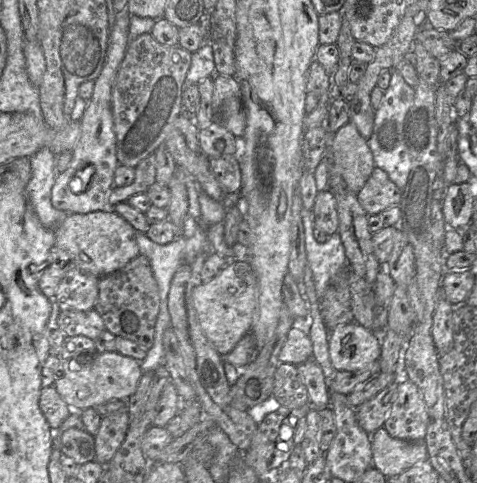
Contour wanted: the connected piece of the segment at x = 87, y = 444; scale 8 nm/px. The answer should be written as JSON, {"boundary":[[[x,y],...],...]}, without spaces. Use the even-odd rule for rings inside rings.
{"boundary":[[[69,428],[60,433],[61,451],[79,465],[95,461],[95,436],[79,428]]]}

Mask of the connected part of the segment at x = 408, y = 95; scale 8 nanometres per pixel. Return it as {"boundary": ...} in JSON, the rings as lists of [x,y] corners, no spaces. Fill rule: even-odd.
{"boundary":[[[392,69],[390,85],[385,90],[380,106],[375,110],[373,132],[368,139],[375,166],[387,172],[389,178],[402,190],[414,168],[414,158],[405,131],[405,119],[414,99],[415,88],[410,86],[397,70]]]}

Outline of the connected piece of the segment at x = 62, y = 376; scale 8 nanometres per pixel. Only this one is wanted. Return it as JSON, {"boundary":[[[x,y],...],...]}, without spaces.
{"boundary":[[[92,352],[61,360],[54,385],[74,411],[94,408],[111,399],[128,400],[138,387],[143,371],[141,361],[118,352]]]}

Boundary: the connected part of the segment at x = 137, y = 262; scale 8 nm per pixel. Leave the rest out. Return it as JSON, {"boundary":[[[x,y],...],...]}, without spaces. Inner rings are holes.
{"boundary":[[[139,254],[120,270],[99,278],[98,290],[94,309],[103,319],[106,330],[149,350],[154,343],[154,330],[160,309],[158,285],[149,259]]]}

